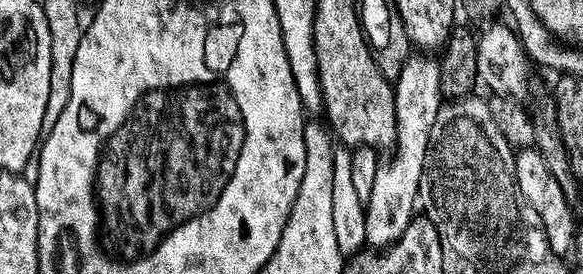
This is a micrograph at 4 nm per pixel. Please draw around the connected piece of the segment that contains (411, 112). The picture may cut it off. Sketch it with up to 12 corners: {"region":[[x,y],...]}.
{"region":[[437,60],[393,82],[396,139],[364,203],[366,245],[386,249],[416,216],[444,105]]}

